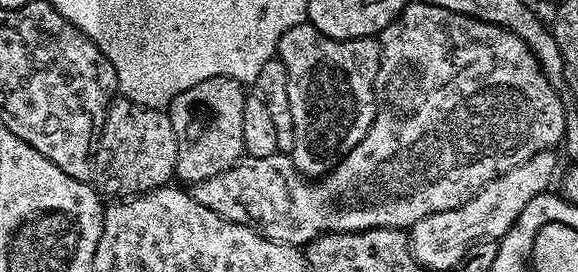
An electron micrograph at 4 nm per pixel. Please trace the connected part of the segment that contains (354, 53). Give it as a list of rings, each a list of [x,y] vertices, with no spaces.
[[[306,21],[287,29],[277,42],[276,58],[287,65],[287,97],[291,101],[291,121],[295,125],[295,145],[291,158],[302,175],[320,177],[332,171],[340,159],[371,129],[377,115],[379,100],[375,94],[377,74],[381,64],[381,45],[376,38],[332,39],[319,33],[313,24]]]

